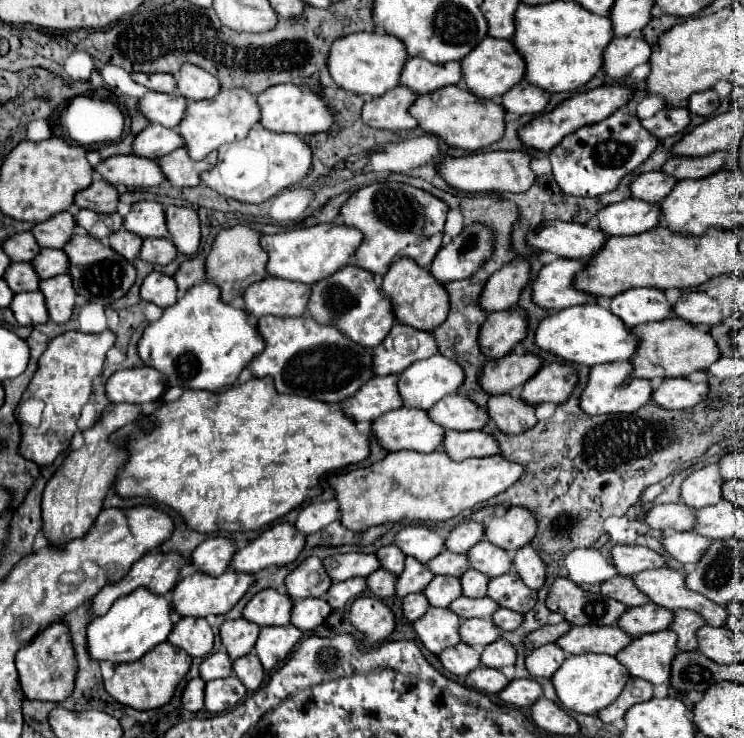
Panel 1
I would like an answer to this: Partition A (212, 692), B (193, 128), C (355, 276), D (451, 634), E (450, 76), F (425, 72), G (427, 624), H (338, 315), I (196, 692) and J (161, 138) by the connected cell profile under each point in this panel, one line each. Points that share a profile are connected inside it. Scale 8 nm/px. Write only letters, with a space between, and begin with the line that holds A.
A
B
C H
D G
E F
I
J

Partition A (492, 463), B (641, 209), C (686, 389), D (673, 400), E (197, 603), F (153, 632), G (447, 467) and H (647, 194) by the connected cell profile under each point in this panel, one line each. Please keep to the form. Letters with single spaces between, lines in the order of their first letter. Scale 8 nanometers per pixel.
A G
B
C D
E
F
H

